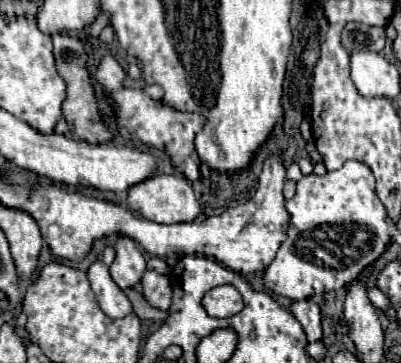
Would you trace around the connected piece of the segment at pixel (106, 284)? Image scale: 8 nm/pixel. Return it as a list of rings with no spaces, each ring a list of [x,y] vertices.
[[[96,259],[90,267],[88,267],[88,281],[90,287],[96,295],[96,301],[100,305],[100,309],[108,315],[108,317],[124,317],[132,311],[132,305],[126,297],[126,293],[112,281],[110,273],[108,273],[108,265],[104,265],[100,259]]]

